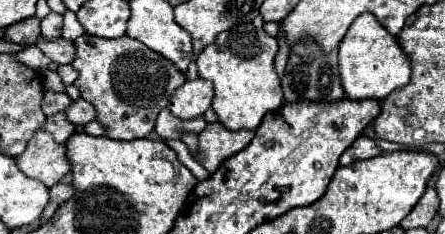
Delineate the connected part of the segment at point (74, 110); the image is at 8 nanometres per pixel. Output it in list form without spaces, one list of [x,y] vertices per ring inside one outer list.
[[[83,98],[73,100],[73,104],[69,108],[65,108],[65,116],[69,116],[71,124],[75,124],[75,126],[83,126],[83,124],[91,122],[95,116],[93,112],[95,112],[93,106],[89,102],[85,102]]]

